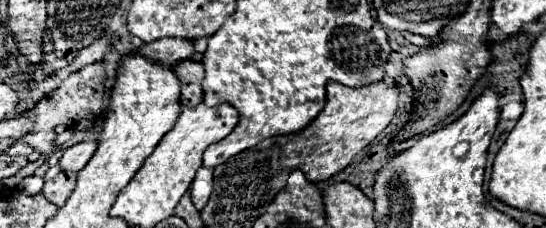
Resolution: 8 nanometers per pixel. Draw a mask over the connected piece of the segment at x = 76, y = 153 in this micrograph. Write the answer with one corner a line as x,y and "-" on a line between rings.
82,141
68,147
60,159
62,171
80,171
96,151
96,141

